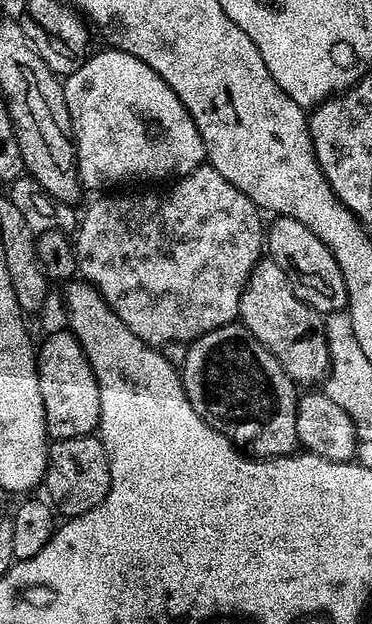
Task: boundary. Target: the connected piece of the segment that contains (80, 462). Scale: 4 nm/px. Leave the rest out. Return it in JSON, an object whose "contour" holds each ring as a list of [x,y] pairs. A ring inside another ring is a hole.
{"contour":[[[96,434],[50,442],[43,488],[45,487],[44,494],[48,502],[62,516],[82,515],[95,509],[95,505],[99,505],[107,497],[110,485],[111,465],[107,449]]]}

